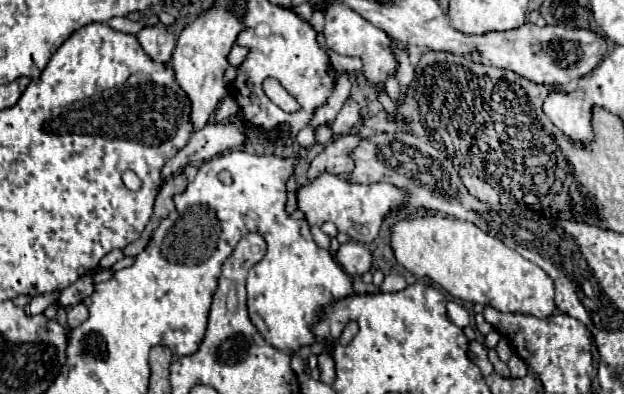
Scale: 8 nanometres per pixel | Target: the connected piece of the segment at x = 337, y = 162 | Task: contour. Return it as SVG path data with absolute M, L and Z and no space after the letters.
M346 134L340 136L338 140L332 140L310 164L308 168L308 180L314 180L316 176L328 172L328 174L336 174L336 176L346 176L354 170L354 162L352 162L352 150L360 144L360 134Z

